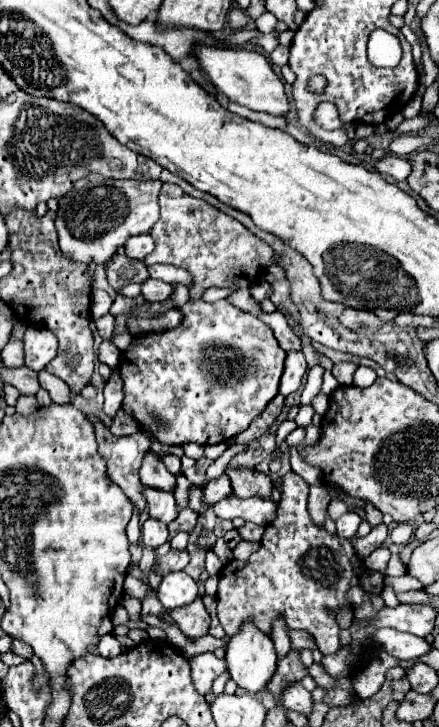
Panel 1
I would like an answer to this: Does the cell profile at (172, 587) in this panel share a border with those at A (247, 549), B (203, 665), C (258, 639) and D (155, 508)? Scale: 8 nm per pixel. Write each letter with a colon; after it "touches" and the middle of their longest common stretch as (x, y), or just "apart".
A: apart
B: apart
C: apart
D: apart

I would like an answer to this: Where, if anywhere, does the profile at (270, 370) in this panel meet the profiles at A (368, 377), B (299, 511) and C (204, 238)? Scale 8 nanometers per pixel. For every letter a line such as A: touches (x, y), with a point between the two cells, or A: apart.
A: apart
B: apart
C: touches (261, 321)

